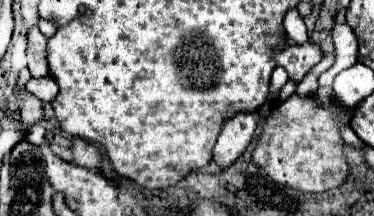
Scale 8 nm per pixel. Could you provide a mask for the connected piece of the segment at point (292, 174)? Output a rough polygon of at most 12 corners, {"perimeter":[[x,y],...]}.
{"perimeter":[[291,94],[251,160],[299,192],[349,176],[339,126],[353,108]]}

